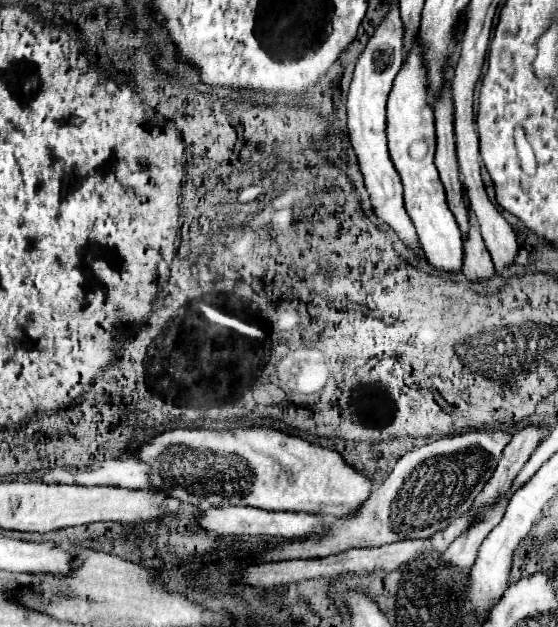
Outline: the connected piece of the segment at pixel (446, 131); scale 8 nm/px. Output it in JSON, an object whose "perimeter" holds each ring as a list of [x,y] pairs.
{"perimeter":[[[450,84],[444,88],[442,98],[438,98],[434,106],[434,118],[436,118],[436,156],[434,164],[440,172],[440,180],[446,190],[448,208],[452,210],[462,240],[466,242],[468,230],[470,230],[470,208],[466,204],[464,186],[458,172],[458,158],[456,158],[456,138],[454,138],[454,126],[452,126],[452,100],[450,100]]]}

